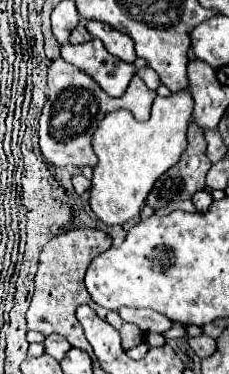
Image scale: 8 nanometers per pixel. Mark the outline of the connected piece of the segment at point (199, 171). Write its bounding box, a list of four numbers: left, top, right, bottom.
[146,123,210,209]

